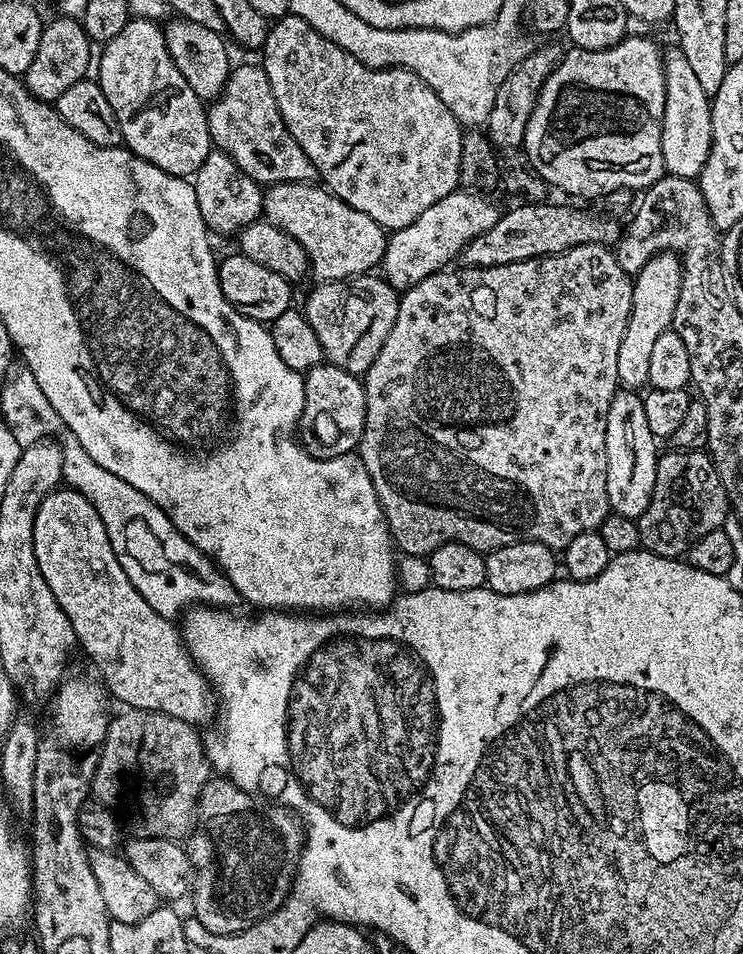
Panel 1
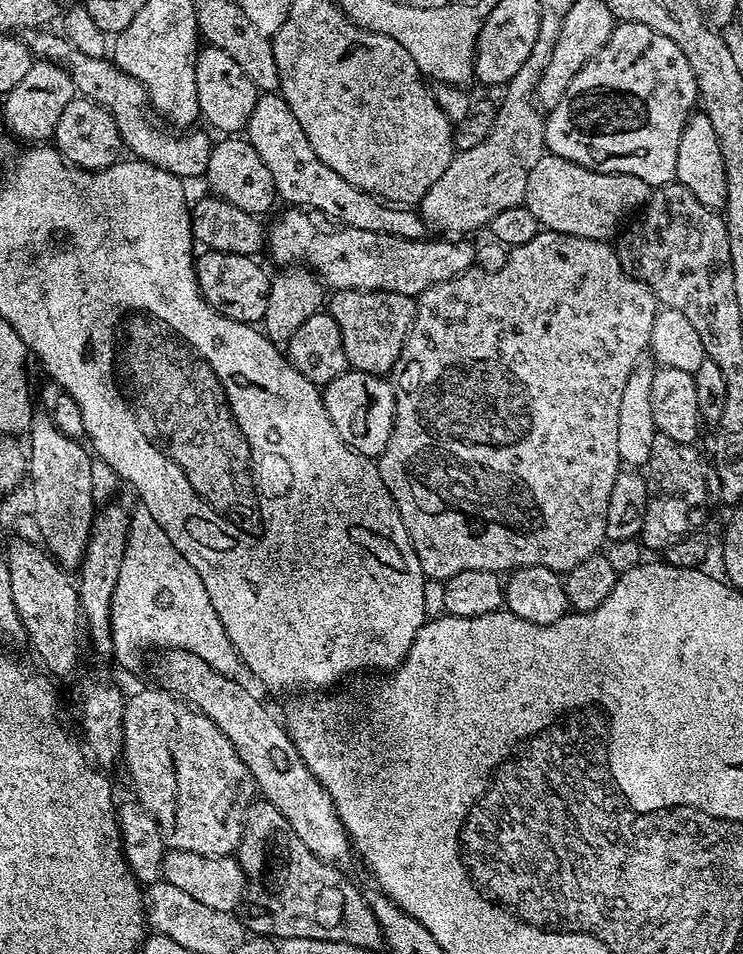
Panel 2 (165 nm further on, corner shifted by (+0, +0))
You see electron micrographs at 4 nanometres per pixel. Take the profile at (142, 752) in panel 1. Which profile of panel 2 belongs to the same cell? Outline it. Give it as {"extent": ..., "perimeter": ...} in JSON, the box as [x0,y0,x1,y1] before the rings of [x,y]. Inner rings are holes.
{"extent":[121,686,247,857],"perimeter":[[[151,686],[125,699],[122,720],[121,763],[136,787],[135,799],[159,826],[167,849],[188,850],[206,857],[231,855],[240,841],[242,803],[247,768],[217,724],[170,692]]]}

